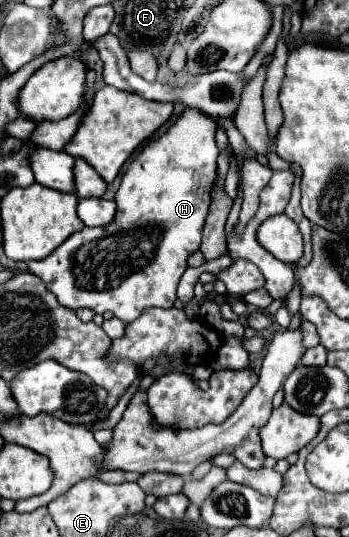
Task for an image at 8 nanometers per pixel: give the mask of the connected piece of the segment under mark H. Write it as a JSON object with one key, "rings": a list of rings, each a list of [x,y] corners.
{"rings":[[[191,107],[185,109],[183,115],[181,115],[161,137],[157,137],[155,141],[147,143],[147,145],[143,147],[143,151],[131,161],[127,173],[123,175],[121,187],[119,187],[119,191],[117,191],[117,197],[115,197],[115,201],[117,201],[117,215],[115,215],[115,219],[113,219],[109,225],[105,225],[105,227],[95,227],[95,229],[85,227],[85,229],[81,229],[79,233],[71,235],[71,237],[69,237],[63,245],[59,245],[49,257],[45,257],[45,259],[41,259],[41,261],[29,261],[29,263],[27,263],[27,265],[29,265],[29,271],[43,279],[43,283],[47,285],[47,289],[57,297],[57,301],[59,301],[63,307],[73,309],[73,311],[77,311],[77,309],[81,309],[81,307],[87,307],[87,309],[91,309],[91,311],[95,311],[95,313],[99,313],[99,315],[103,315],[103,313],[109,311],[109,313],[113,313],[115,317],[119,317],[121,321],[125,321],[125,323],[135,321],[145,309],[151,309],[151,307],[171,309],[171,307],[173,307],[173,303],[175,303],[175,299],[177,299],[177,297],[175,297],[175,289],[177,289],[179,277],[181,277],[183,271],[189,267],[189,265],[187,265],[187,259],[189,259],[189,255],[193,255],[193,253],[199,249],[199,245],[201,245],[201,231],[203,231],[203,223],[205,223],[205,217],[207,217],[207,211],[209,211],[209,199],[211,199],[209,191],[211,191],[211,187],[213,187],[213,183],[215,183],[215,175],[217,175],[217,165],[215,165],[215,161],[217,161],[217,157],[219,157],[219,149],[217,149],[217,145],[215,145],[215,129],[217,129],[217,123],[215,123],[213,119],[209,119],[207,115],[203,115],[203,113],[197,111],[197,109],[191,109]]]}

